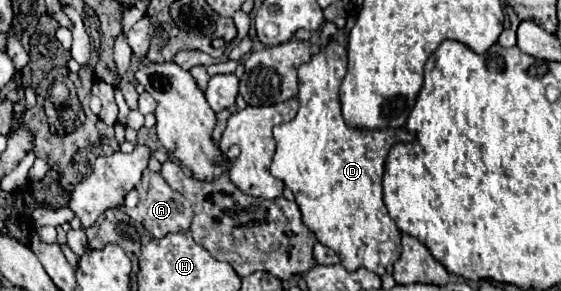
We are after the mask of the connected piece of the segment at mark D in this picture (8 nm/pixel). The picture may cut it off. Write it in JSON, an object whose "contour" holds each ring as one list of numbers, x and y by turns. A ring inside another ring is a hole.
{"contour":[[330,41,320,53,316,53,310,63,298,67,298,83,300,83,300,109,298,115,290,123,282,123,274,127,276,139,276,155,270,165,270,173,280,179,288,189,292,189,296,203,302,211,304,223,314,231,320,243,334,249,348,271,356,271,358,267,366,267,376,275,392,273,392,265,398,259,398,241,400,231,396,223,390,219,384,203,382,203,382,171,384,161,392,145,400,141,412,141,412,135,406,129,356,129,350,127,340,109,338,89,340,81,346,73,346,47,338,41]]}

